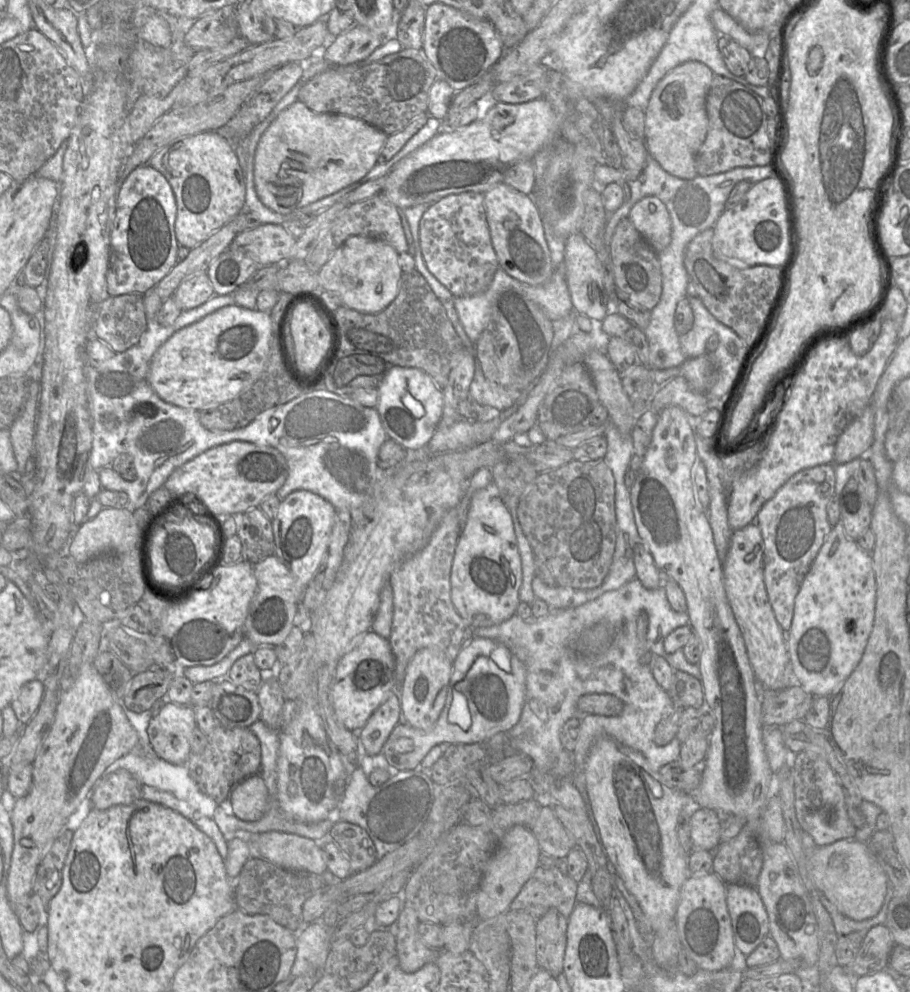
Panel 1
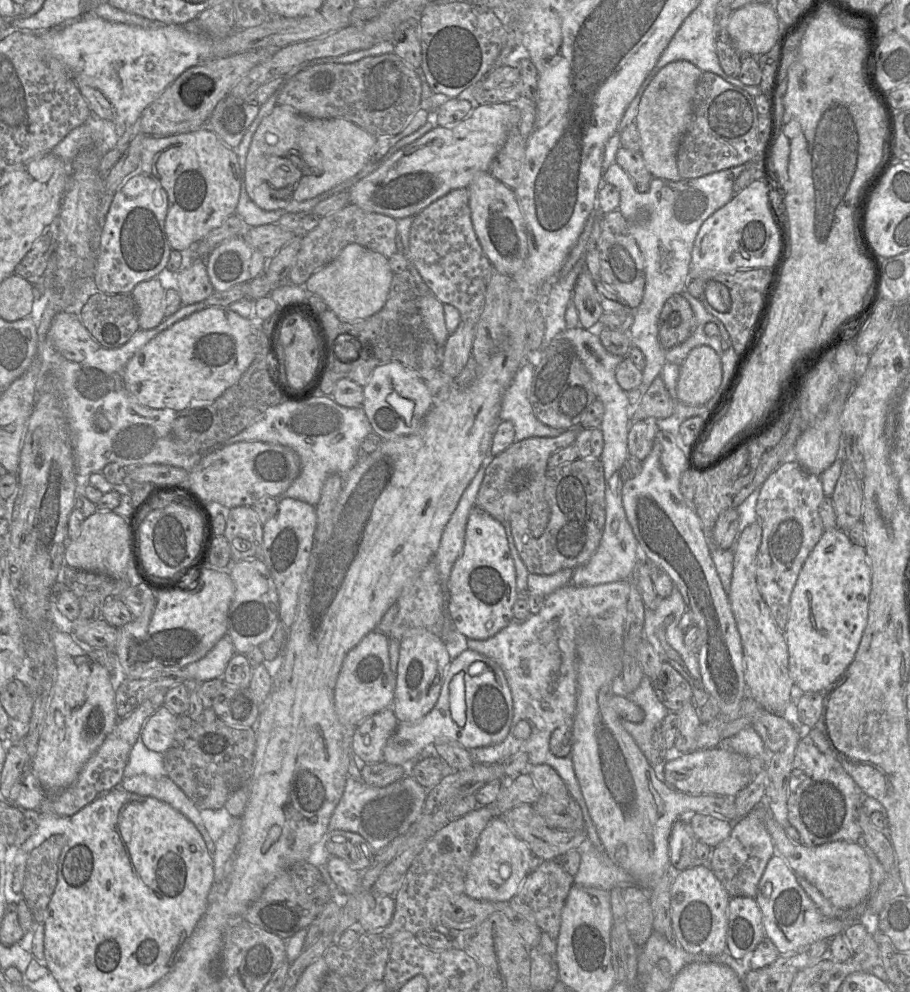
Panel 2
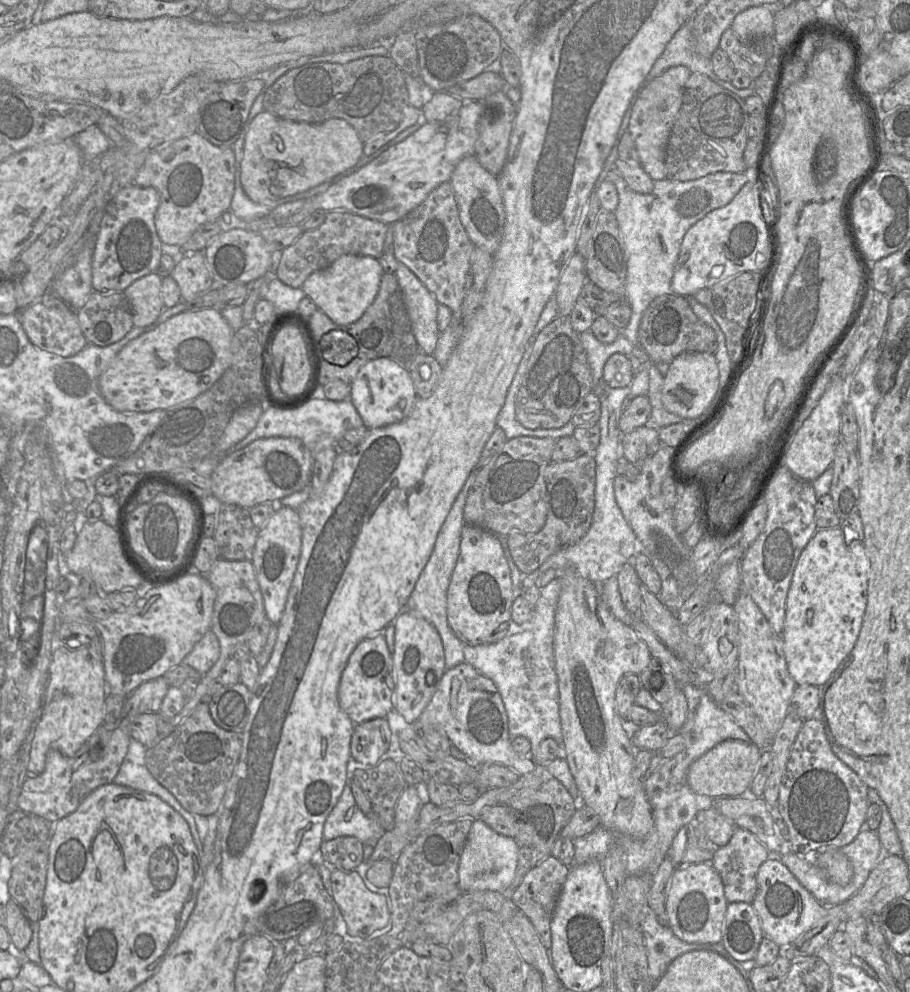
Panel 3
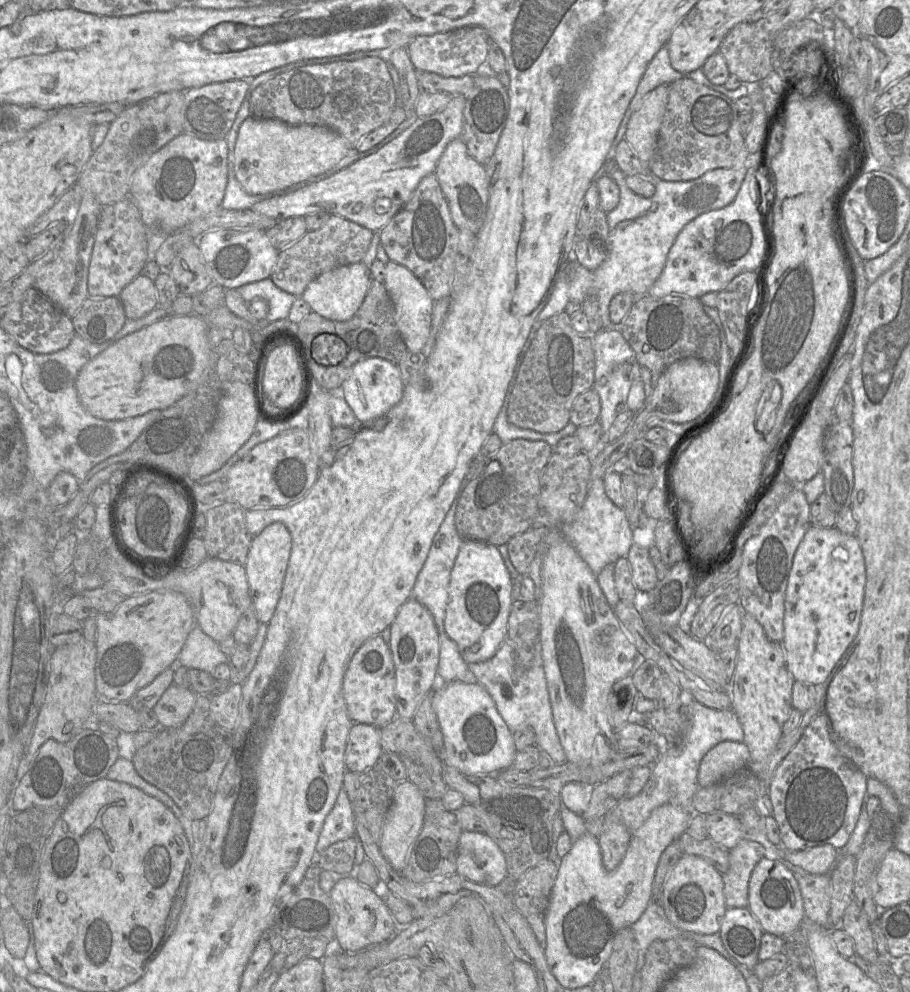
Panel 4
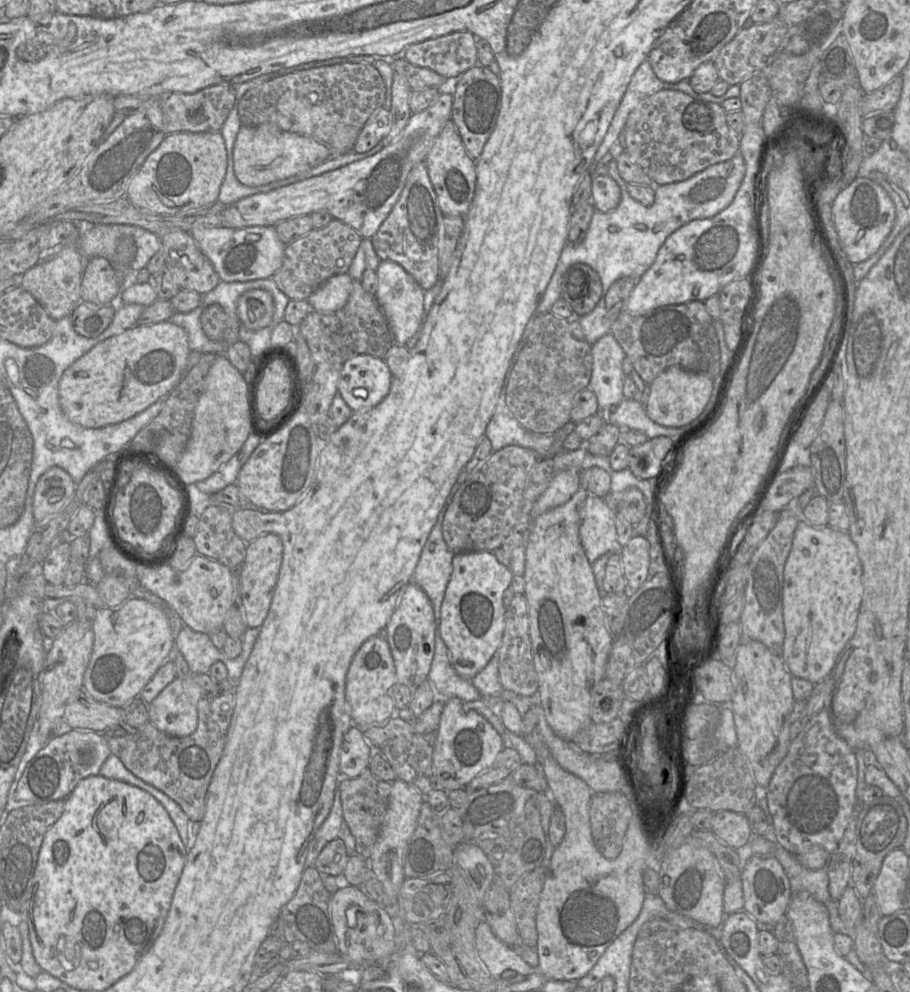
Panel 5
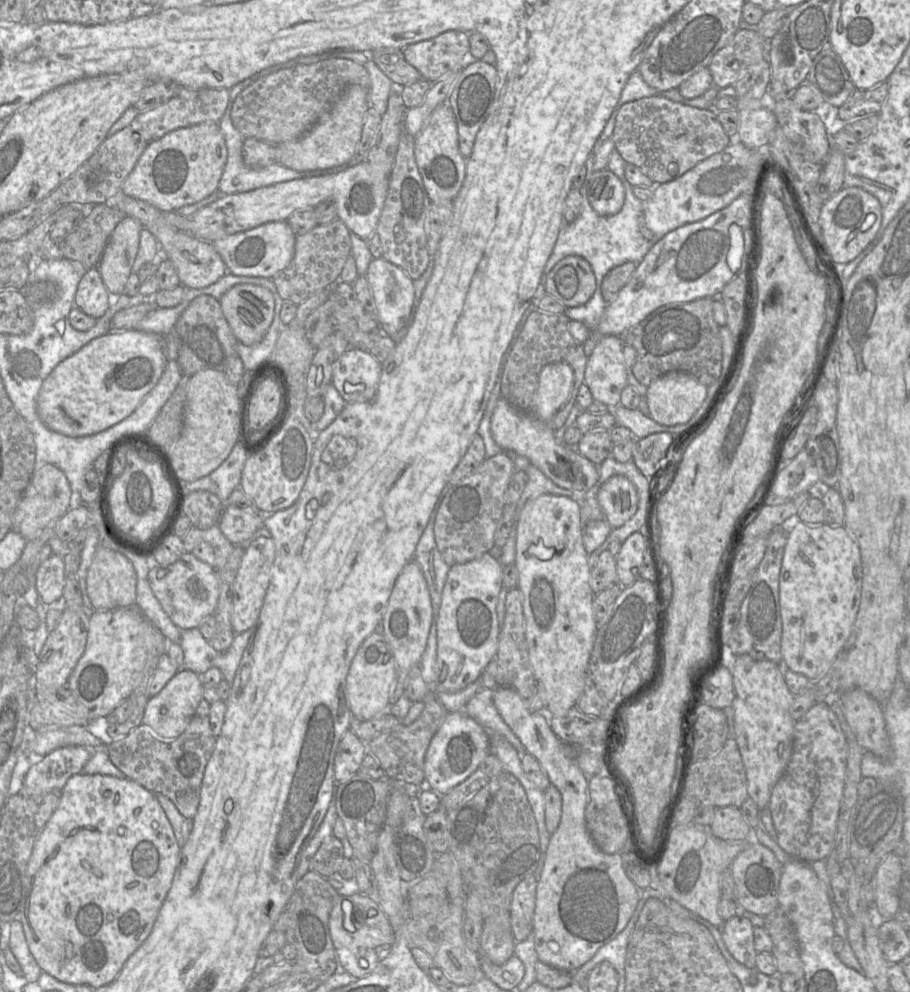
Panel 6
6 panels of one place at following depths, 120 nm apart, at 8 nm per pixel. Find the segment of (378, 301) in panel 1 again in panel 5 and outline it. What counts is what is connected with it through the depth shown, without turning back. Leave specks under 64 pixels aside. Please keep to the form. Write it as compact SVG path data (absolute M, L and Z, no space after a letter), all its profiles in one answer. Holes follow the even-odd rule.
M348 273L327 279L308 297L311 311L332 312L344 307L351 294L353 281Z

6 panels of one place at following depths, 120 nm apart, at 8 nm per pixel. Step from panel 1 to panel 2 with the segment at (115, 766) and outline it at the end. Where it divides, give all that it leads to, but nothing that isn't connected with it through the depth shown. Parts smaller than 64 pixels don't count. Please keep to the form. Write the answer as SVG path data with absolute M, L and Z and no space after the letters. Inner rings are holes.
M140 737L129 753L123 778L130 778L137 775L147 775L150 777L167 776L163 755L149 750Z

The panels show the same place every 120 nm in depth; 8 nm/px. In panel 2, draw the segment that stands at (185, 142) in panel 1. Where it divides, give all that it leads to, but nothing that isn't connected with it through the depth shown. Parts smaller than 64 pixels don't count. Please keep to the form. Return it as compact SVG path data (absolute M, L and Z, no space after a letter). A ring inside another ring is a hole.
M199 128L187 133L157 137L138 133L133 136L126 153L140 154L141 172L155 179L168 196L164 229L173 250L192 249L210 231L236 214L240 195L240 167L234 149L228 147L213 131Z

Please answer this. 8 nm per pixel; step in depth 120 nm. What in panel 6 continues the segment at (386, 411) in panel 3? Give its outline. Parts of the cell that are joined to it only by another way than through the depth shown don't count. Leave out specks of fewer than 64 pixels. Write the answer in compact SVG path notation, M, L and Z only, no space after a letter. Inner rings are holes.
M349 346L335 363L332 384L347 403L372 400L377 392L382 363L367 350Z

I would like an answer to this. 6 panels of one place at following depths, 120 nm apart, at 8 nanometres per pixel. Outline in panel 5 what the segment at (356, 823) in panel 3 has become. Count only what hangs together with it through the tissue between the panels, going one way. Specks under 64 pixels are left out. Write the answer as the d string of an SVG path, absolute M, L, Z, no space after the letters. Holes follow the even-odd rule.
M337 786L330 812L321 826L318 828L314 838L308 846L305 859L305 868L314 866L315 861L324 846L331 840L338 838L341 826L344 821L340 789Z

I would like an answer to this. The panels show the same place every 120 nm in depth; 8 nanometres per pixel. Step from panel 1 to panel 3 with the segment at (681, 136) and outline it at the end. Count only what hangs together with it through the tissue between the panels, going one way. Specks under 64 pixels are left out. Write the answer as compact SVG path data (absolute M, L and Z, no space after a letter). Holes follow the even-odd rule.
M674 66L654 78L637 99L628 124L640 158L640 165L654 180L667 177L665 153L669 135L682 104L683 90L692 72L685 66Z

